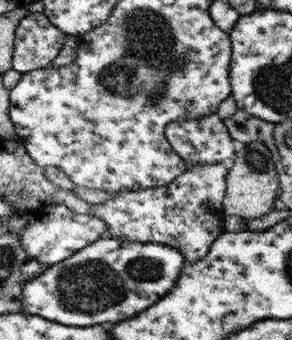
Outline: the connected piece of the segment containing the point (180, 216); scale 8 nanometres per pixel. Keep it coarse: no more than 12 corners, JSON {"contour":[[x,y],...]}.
{"contour":[[228,169],[112,193],[104,237],[208,255],[225,232]]}

